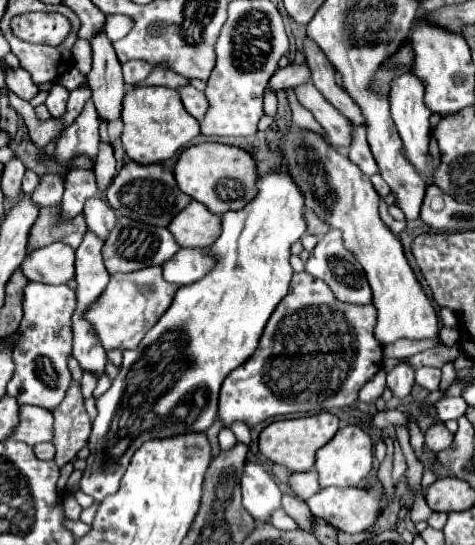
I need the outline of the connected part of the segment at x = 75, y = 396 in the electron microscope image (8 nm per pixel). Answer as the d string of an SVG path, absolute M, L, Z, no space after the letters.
M80 382L70 384L66 396L58 408L50 410L54 416L54 448L56 464L64 466L72 462L76 452L86 446L90 436L90 416L84 408L84 396L80 392Z

